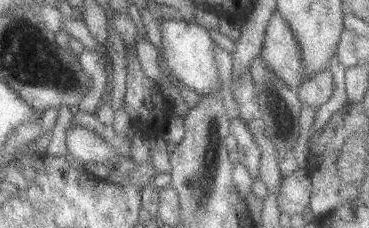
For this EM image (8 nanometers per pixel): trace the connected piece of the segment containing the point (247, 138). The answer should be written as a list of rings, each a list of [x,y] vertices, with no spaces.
[[[231,113],[229,117],[229,135],[237,141],[237,152],[239,152],[238,163],[240,163],[250,178],[258,176],[258,166],[260,160],[260,151],[255,145],[253,136],[235,113]]]

